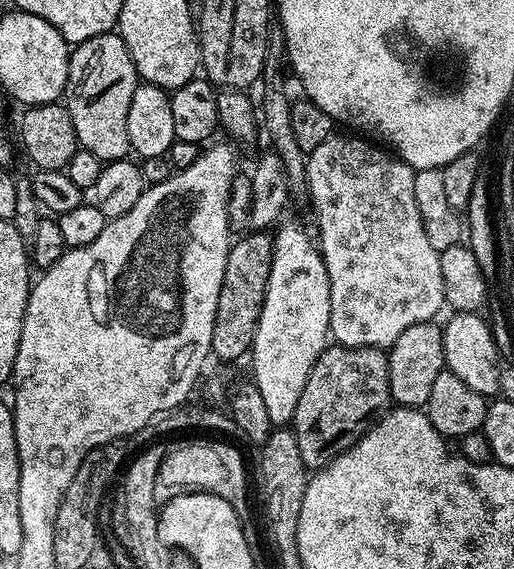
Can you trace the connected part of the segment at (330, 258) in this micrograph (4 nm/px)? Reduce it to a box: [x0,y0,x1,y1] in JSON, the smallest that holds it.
[305,135,444,350]

